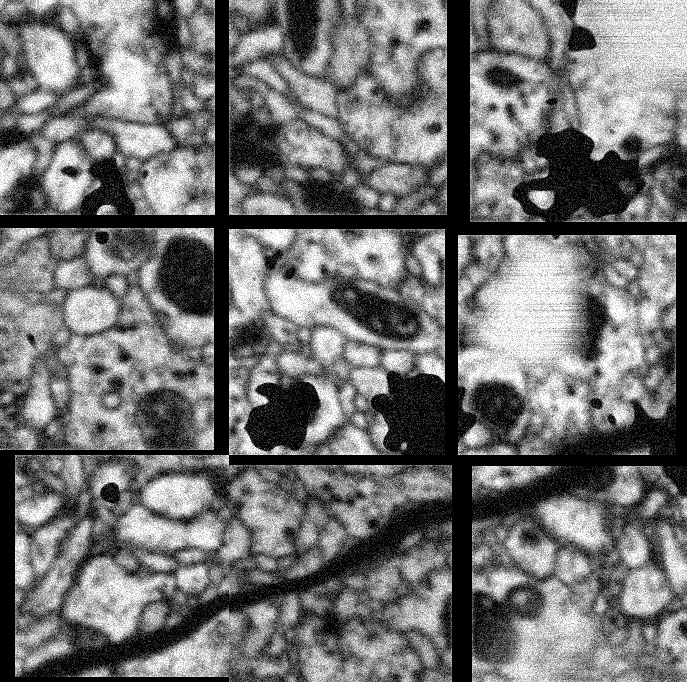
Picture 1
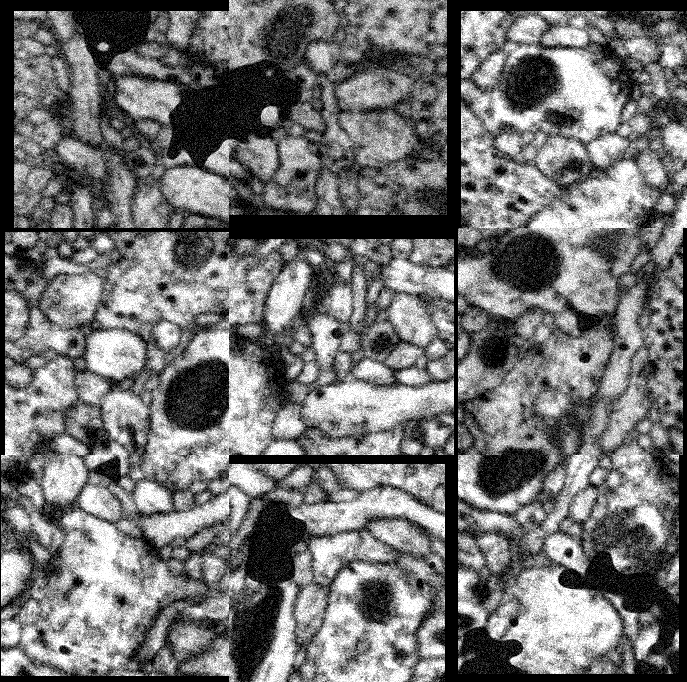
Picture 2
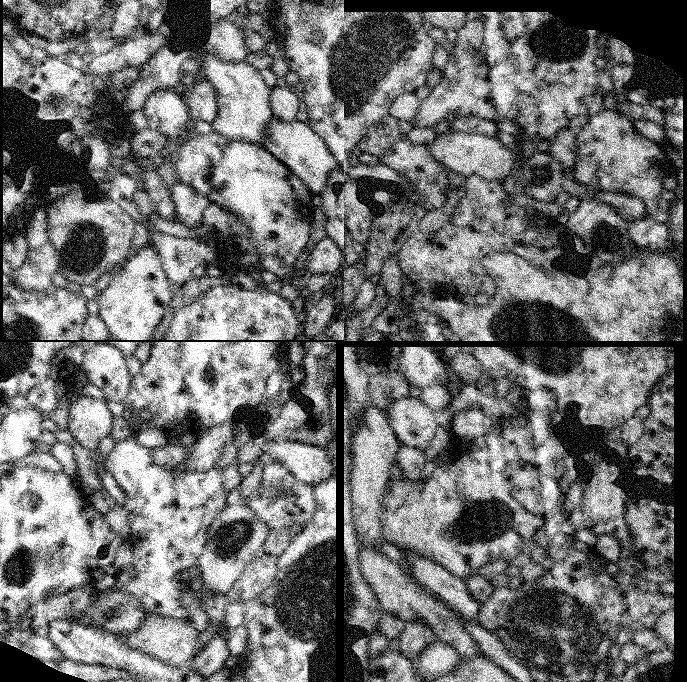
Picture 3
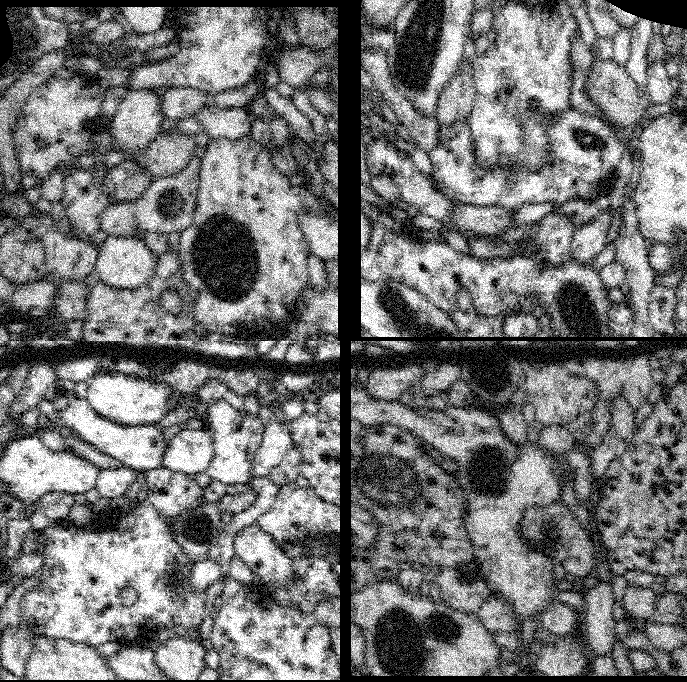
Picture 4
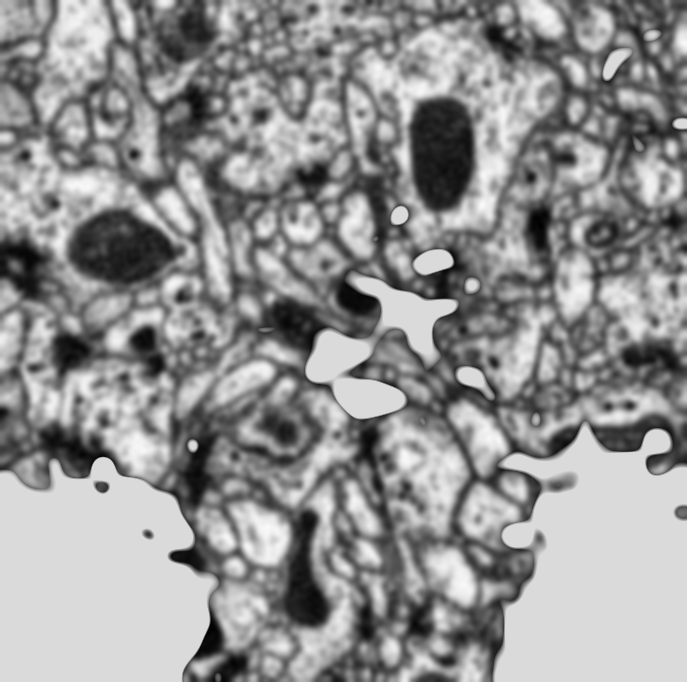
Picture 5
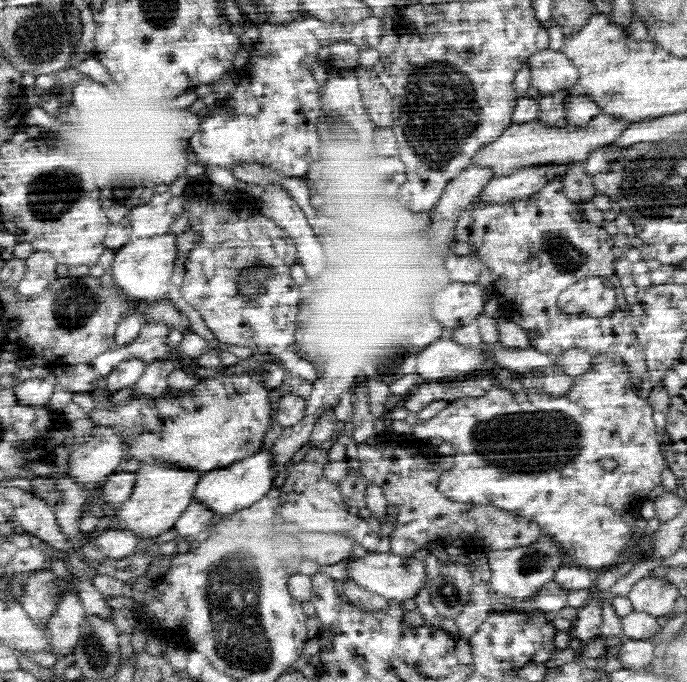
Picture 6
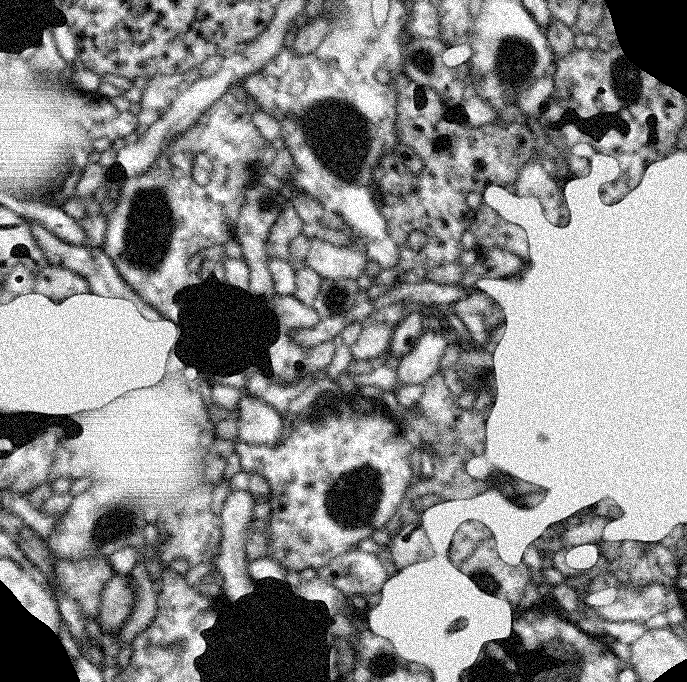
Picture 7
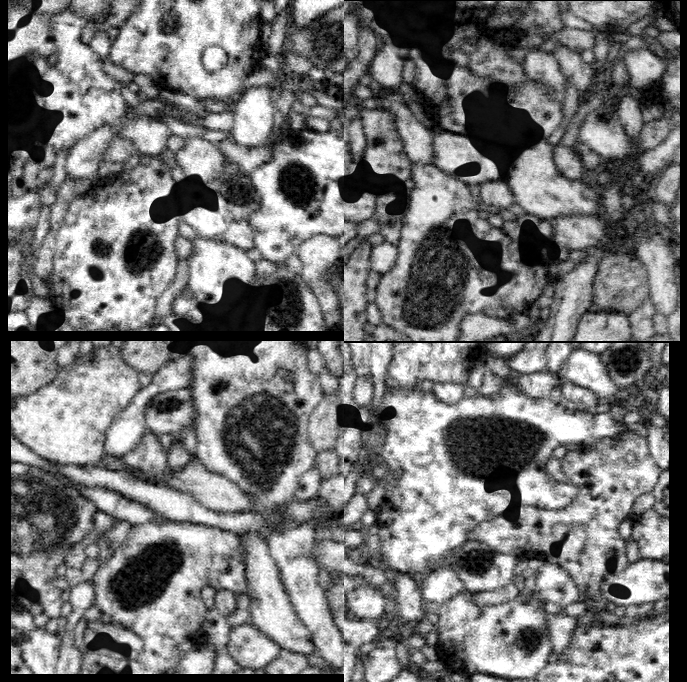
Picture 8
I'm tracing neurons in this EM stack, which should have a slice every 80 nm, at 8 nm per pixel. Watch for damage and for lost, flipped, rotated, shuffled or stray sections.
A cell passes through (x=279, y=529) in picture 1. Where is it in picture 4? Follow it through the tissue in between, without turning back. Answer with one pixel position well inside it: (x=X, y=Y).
(x=237, y=437)

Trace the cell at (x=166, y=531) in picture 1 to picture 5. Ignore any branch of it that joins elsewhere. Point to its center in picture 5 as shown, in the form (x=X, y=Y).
(x=486, y=443)

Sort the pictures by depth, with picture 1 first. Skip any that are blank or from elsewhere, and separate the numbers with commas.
1, 4, 2, 7, 8, 3, 6, 5

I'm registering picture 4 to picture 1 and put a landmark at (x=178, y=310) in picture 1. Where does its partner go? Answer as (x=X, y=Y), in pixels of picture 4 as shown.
(x=202, y=291)

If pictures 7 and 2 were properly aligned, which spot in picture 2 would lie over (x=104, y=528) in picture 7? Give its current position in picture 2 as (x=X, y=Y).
(x=254, y=645)

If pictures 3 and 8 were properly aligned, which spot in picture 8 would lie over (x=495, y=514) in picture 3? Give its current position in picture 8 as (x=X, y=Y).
(x=130, y=595)

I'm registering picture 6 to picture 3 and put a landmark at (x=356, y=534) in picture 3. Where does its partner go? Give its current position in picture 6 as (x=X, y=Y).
(x=449, y=184)

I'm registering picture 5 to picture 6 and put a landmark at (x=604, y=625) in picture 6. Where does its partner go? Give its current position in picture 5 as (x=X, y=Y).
(x=626, y=79)

